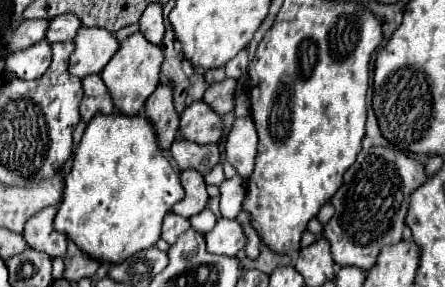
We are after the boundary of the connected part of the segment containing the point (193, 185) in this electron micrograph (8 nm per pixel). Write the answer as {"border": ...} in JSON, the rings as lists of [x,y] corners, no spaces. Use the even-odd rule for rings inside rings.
{"border":[[[186,169],[180,173],[180,181],[182,181],[182,187],[186,191],[186,197],[182,201],[178,201],[172,207],[172,211],[176,215],[182,215],[182,217],[192,217],[192,215],[200,213],[208,201],[204,177],[194,169]]]}

